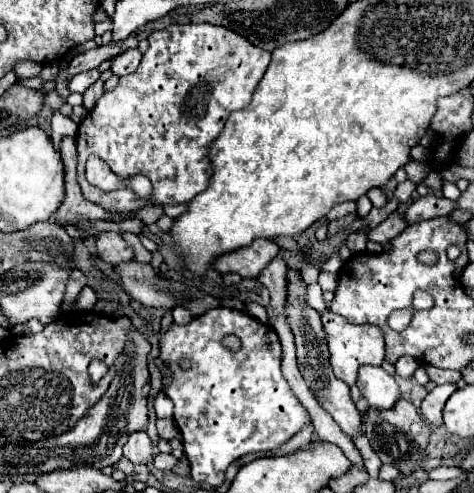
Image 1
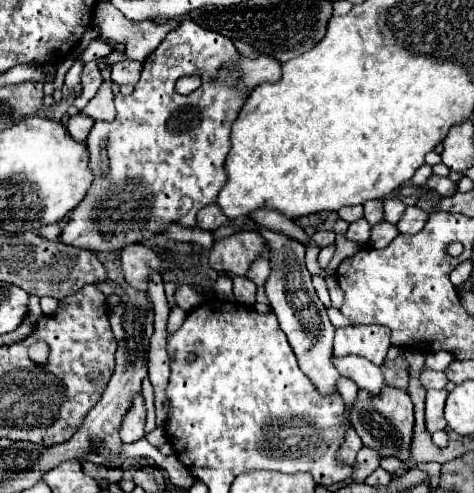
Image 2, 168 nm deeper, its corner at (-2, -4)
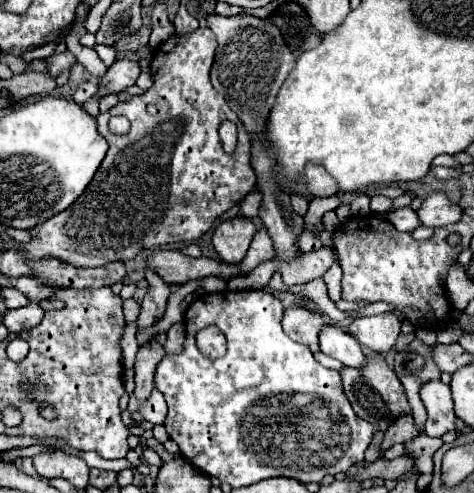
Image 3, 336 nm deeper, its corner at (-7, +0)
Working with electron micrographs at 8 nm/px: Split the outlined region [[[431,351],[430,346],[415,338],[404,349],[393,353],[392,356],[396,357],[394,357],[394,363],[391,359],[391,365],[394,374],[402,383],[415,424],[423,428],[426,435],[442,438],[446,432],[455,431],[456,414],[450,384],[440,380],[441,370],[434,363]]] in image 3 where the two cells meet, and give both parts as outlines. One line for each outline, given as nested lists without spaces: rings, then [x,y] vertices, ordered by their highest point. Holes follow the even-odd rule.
[[[415,338],[409,345],[406,345],[404,349],[394,352],[392,356],[394,357],[394,363],[391,359],[391,365],[394,370],[394,374],[402,383],[402,387],[404,388],[406,399],[408,400],[408,404],[410,404],[410,410],[412,416],[414,416],[414,421],[417,426],[423,428],[425,425],[425,421],[427,421],[427,411],[424,408],[424,404],[422,404],[422,400],[420,397],[420,387],[422,384],[427,381],[433,381],[435,379],[440,379],[441,370],[438,365],[434,363],[434,358],[432,357],[432,348],[425,343]]]
[[[440,379],[427,381],[420,387],[420,397],[427,411],[423,432],[430,437],[441,437],[455,431],[456,414],[450,384]]]

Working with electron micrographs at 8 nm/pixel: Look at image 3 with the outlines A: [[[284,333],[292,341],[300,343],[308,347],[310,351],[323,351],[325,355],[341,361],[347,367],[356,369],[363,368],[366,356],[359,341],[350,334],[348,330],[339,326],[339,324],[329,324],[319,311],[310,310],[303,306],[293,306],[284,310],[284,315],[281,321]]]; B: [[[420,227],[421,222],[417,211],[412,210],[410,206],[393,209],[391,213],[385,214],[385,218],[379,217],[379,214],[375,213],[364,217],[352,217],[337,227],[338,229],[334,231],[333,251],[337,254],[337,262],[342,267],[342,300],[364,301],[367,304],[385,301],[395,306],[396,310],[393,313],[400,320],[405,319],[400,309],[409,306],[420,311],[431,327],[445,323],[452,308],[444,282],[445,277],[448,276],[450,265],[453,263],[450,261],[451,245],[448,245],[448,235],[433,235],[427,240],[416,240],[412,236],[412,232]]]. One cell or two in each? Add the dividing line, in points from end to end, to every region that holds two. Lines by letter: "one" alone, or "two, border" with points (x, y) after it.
A: two, border (329, 325), (324, 327), (318, 334), (319, 349)
B: two, border (384, 218), (387, 218), (399, 230), (411, 232)

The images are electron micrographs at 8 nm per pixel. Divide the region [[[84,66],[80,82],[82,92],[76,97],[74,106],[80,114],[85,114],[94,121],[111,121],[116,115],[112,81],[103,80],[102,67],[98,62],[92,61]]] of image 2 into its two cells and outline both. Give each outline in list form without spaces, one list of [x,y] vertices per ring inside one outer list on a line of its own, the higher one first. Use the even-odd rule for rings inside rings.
[[[92,61],[84,64],[83,74],[81,75],[82,92],[74,101],[75,108],[82,111],[87,106],[87,103],[95,97],[99,87],[104,83],[101,75],[101,65],[98,62]]]
[[[105,80],[99,87],[95,97],[87,103],[87,106],[80,111],[80,114],[85,114],[94,121],[111,121],[112,118],[115,118],[114,93],[112,93],[111,85],[111,80]]]

